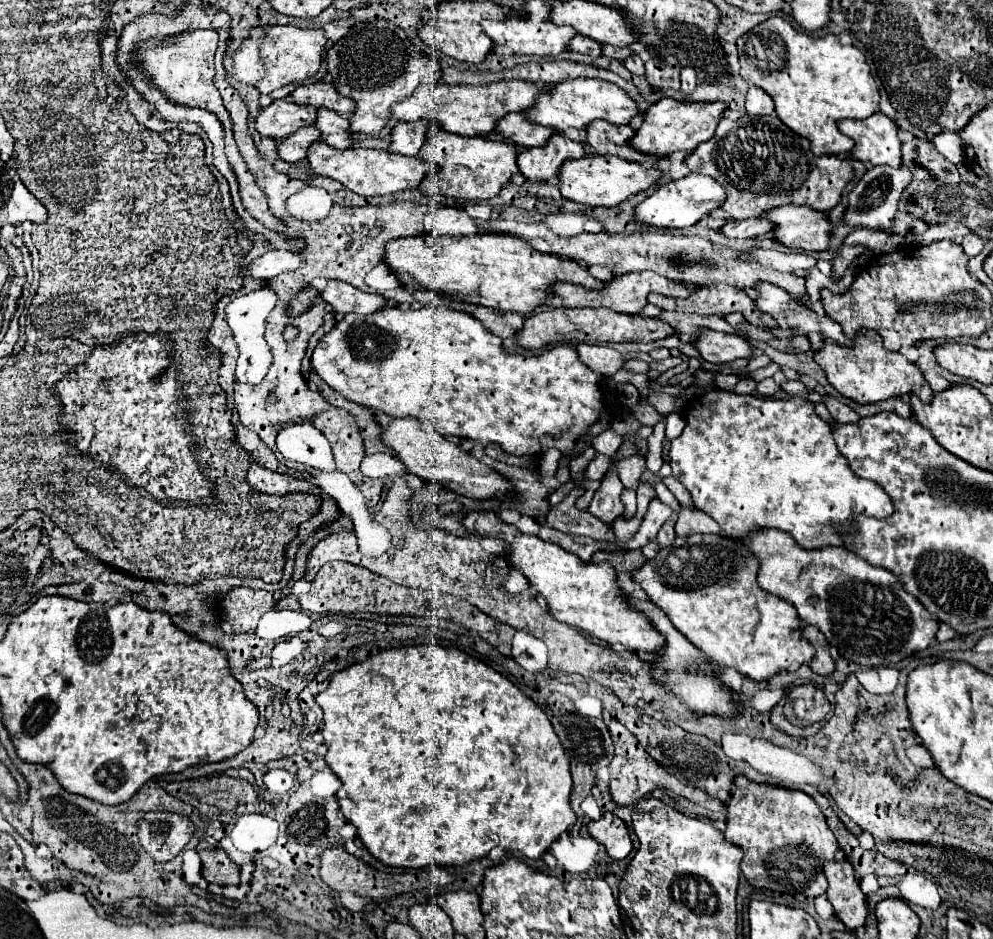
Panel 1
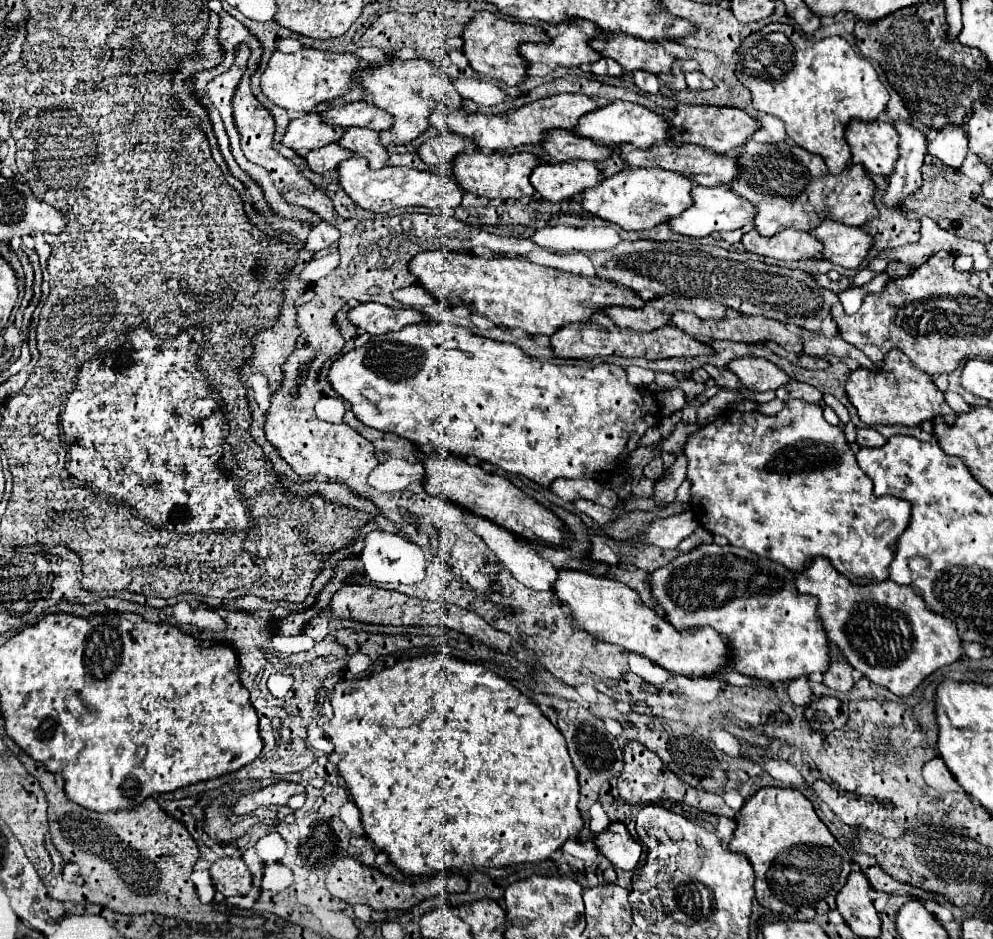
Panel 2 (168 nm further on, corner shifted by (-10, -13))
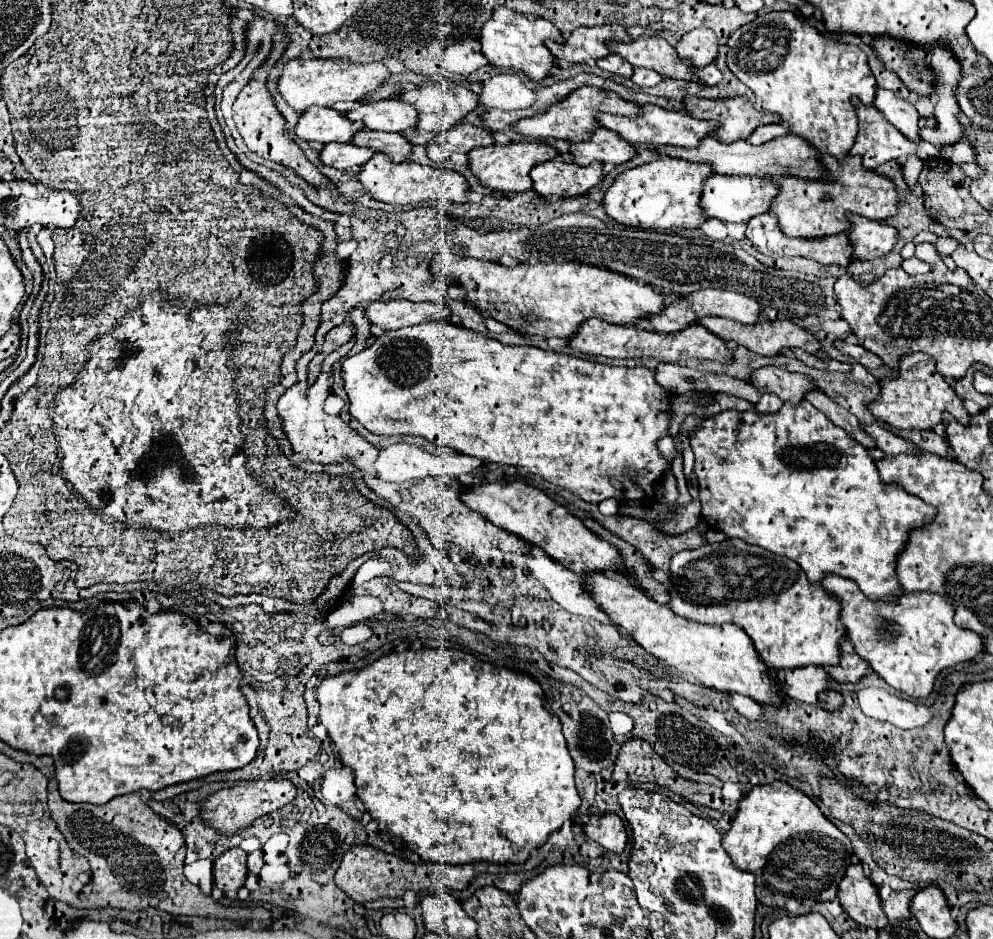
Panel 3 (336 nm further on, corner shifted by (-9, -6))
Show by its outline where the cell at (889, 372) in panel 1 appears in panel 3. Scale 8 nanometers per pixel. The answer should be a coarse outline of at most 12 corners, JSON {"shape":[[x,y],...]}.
{"shape":[[925,353],[883,379],[871,413],[897,429],[933,429],[970,414]]}

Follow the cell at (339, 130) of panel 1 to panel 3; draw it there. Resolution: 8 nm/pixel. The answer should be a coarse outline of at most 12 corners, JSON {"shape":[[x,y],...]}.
{"shape":[[365,129],[353,137],[359,147],[409,161],[413,145],[401,133]]}

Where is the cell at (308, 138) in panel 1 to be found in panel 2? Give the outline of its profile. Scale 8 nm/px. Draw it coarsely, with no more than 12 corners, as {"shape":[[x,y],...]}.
{"shape":[[338,144],[310,150],[304,156],[312,172],[336,170],[352,152]]}

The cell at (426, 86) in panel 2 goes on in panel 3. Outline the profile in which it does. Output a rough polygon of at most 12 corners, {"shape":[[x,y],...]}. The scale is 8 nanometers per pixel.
{"shape":[[447,79],[403,93],[417,129],[441,133],[479,107],[477,93]]}

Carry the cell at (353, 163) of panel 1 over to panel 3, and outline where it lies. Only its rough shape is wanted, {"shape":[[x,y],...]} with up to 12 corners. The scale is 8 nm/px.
{"shape":[[375,153],[359,173],[391,205],[467,203],[469,183],[451,169],[393,163]]}

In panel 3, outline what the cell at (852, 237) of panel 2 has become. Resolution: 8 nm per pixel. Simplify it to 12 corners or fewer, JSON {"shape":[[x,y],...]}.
{"shape":[[849,219],[853,259],[891,253],[899,237],[887,223]]}

